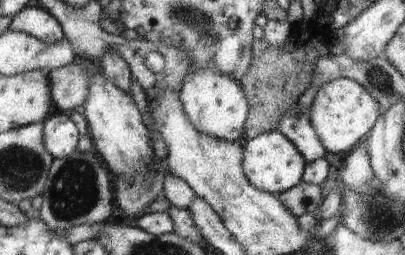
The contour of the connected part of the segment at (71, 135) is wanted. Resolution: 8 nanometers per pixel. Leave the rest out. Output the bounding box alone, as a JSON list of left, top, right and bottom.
[44,114,80,159]

